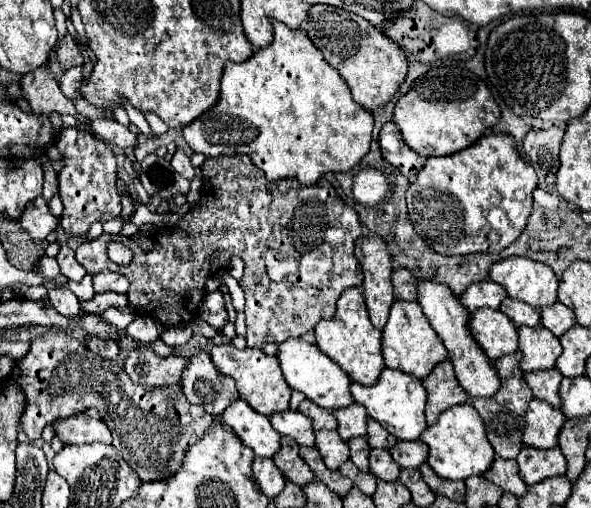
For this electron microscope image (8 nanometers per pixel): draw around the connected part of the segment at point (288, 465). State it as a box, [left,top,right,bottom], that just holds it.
[273,436,315,486]

